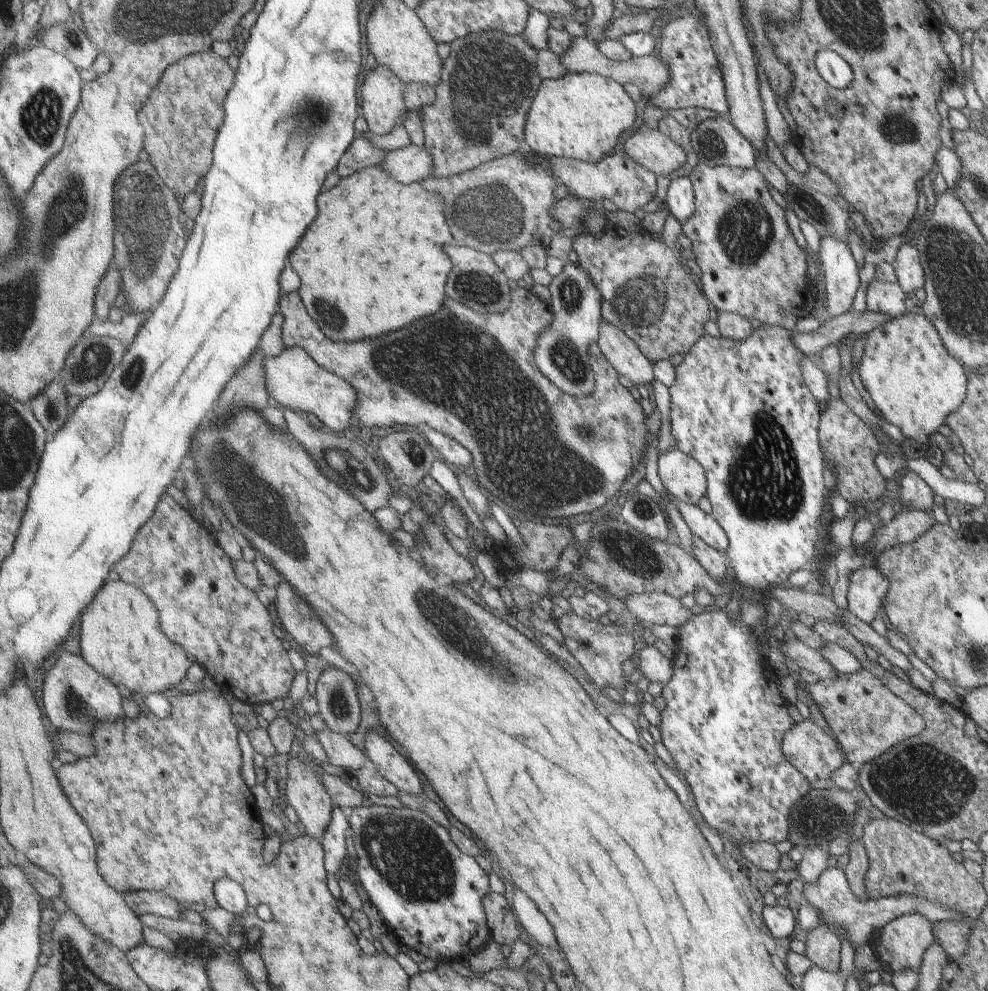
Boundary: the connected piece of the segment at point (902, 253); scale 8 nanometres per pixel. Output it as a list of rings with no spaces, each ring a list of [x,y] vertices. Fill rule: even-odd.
[[[913,243],[901,244],[891,264],[895,280],[903,293],[921,289],[924,284],[923,264]]]

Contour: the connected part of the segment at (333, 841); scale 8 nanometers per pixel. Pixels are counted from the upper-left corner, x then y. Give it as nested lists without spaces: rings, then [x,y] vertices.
[[[337,805],[332,814],[329,828],[321,840],[329,874],[337,876],[344,872],[347,857],[347,832],[350,829],[348,811]]]

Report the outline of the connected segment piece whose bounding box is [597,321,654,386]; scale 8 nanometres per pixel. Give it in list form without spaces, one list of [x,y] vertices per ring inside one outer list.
[[[602,322],[597,342],[597,352],[603,354],[621,376],[627,378],[635,386],[644,386],[654,380],[652,363],[646,358],[631,338],[628,338],[619,328]]]

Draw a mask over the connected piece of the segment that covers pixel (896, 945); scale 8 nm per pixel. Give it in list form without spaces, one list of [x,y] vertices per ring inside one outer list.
[[[916,913],[903,914],[881,926],[877,953],[890,974],[907,968],[919,970],[931,936],[931,924]]]

